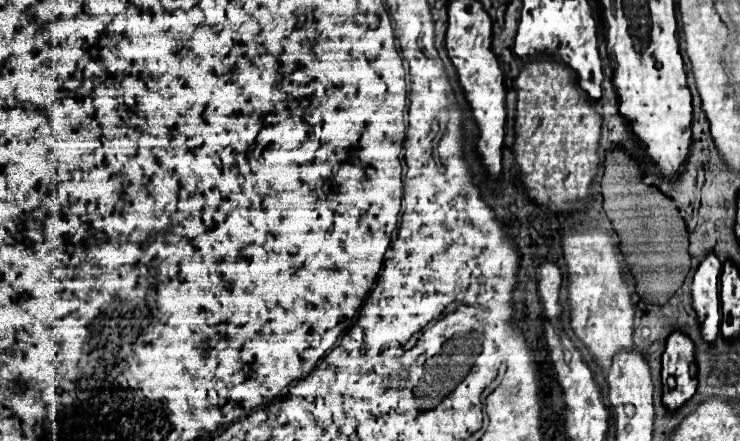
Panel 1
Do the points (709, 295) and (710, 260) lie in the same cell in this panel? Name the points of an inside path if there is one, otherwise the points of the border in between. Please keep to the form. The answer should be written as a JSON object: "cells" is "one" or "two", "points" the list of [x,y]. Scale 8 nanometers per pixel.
{"cells":"one","points":[[713,283],[709,271],[707,261]]}

